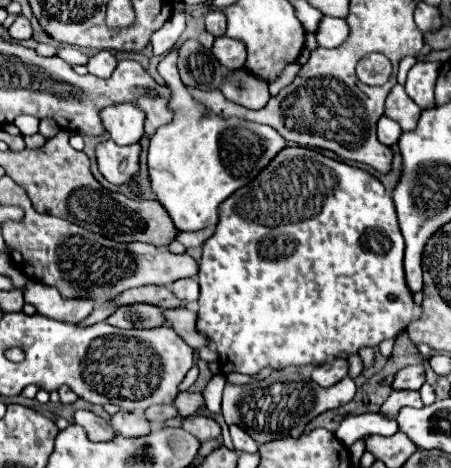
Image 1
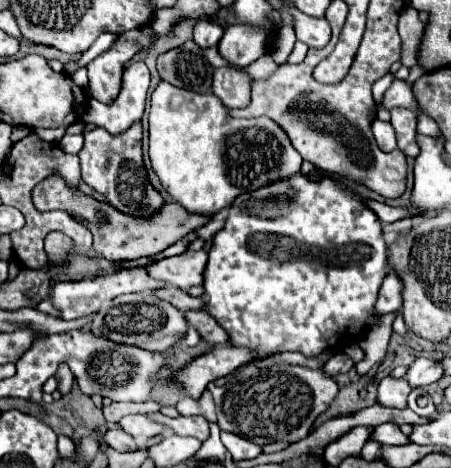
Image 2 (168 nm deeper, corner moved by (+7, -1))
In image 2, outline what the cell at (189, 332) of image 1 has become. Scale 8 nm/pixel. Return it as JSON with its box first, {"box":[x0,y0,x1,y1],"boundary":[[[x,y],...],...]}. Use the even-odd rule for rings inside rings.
{"box":[185,309,227,345],"boundary":[[[203,309],[199,311],[187,311],[185,313],[185,321],[197,329],[197,333],[201,335],[201,339],[209,345],[223,345],[227,343],[227,337],[225,337],[225,331],[217,325],[217,321],[213,321],[213,317],[205,315]]]}

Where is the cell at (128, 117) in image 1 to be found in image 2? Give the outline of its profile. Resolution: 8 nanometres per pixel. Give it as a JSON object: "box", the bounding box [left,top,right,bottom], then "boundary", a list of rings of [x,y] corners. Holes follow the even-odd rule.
{"box":[83,61,149,135],"boundary":[[[143,61],[131,63],[123,73],[123,89],[109,105],[97,99],[89,99],[83,113],[83,121],[95,127],[103,127],[111,135],[125,133],[133,123],[141,121],[145,109],[145,97],[149,89],[149,69]]]}

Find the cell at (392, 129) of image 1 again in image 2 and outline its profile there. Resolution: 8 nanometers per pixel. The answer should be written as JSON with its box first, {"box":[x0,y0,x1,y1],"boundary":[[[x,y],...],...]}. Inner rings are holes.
{"box":[373,119,397,151],"boundary":[[[375,119],[375,121],[373,121],[373,135],[375,135],[377,145],[379,145],[383,151],[393,151],[393,149],[397,149],[395,129],[393,129],[393,125],[391,125],[389,121]]]}

